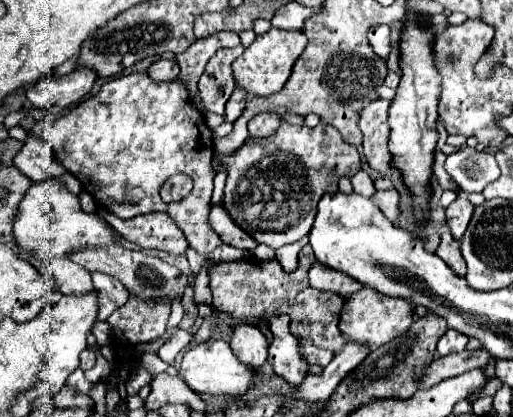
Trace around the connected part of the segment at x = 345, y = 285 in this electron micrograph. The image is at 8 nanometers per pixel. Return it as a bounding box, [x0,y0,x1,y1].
[310,262,362,298]

